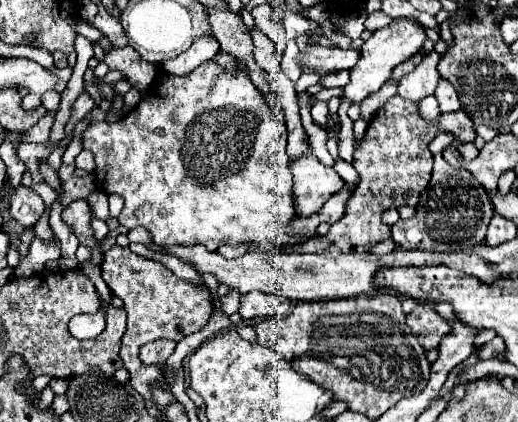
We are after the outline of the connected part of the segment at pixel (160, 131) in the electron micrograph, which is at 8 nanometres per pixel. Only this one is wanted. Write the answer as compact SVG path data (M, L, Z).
M214 59L202 63L200 67L196 67L190 75L166 75L162 71L162 81L154 81L151 91L145 95L140 101L138 107L134 107L132 111L126 113L126 117L114 125L108 125L106 121L100 123L92 123L86 131L84 131L84 149L90 149L94 153L96 159L96 183L104 185L106 179L106 193L116 193L120 197L124 197L124 211L120 213L118 221L120 225L124 225L126 229L134 229L138 225L146 227L148 231L152 231L154 243L156 245L176 245L176 243L184 243L184 245L204 245L208 251L216 251L220 245L248 245L254 247L258 253L268 255L268 257L278 257L280 253L294 249L298 245L304 245L310 237L302 235L302 233L294 233L290 223L296 219L296 211L294 211L294 193L292 193L292 175L290 175L290 157L286 155L286 115L280 111L274 111L272 105L266 101L266 97L260 93L260 89L250 81L248 71L244 61L236 59L236 69L226 69L222 65L218 65Z

